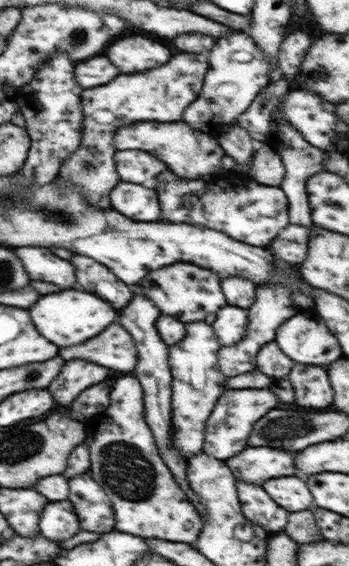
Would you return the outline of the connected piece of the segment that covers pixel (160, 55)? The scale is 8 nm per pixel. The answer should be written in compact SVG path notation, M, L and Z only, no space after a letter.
M126 37L108 47L108 57L122 73L154 69L170 59L170 49L146 37Z

